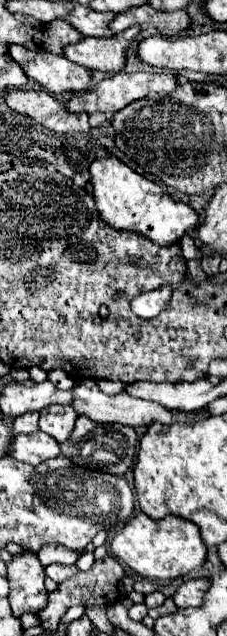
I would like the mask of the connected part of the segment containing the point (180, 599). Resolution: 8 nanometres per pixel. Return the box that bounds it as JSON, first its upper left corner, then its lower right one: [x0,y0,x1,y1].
[171,579,209,609]

